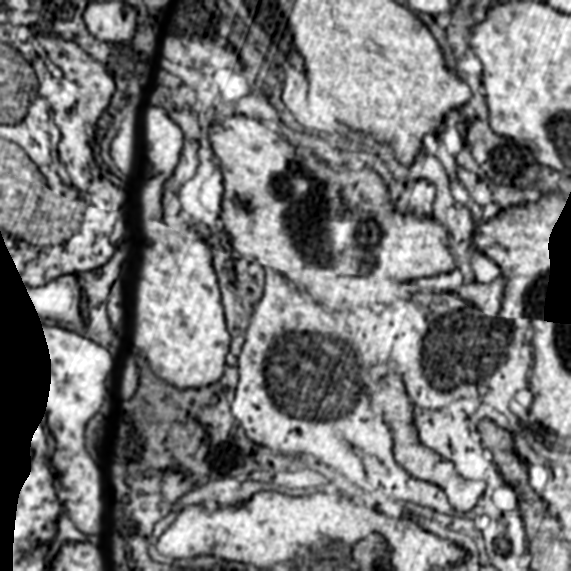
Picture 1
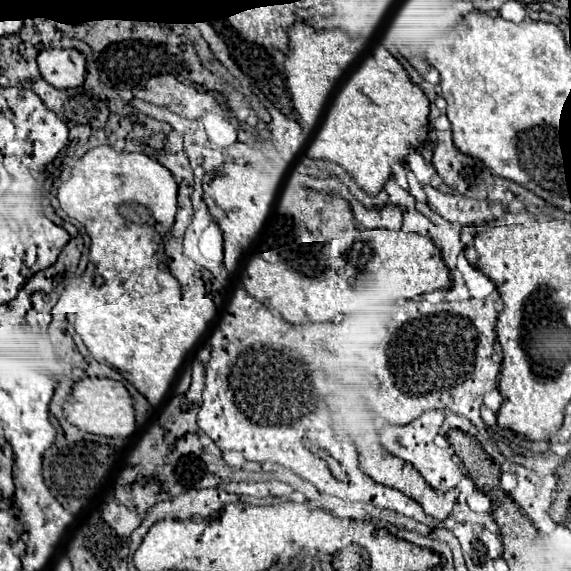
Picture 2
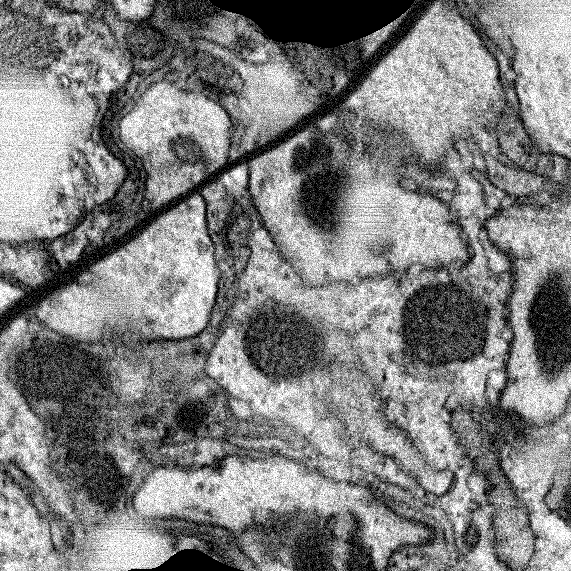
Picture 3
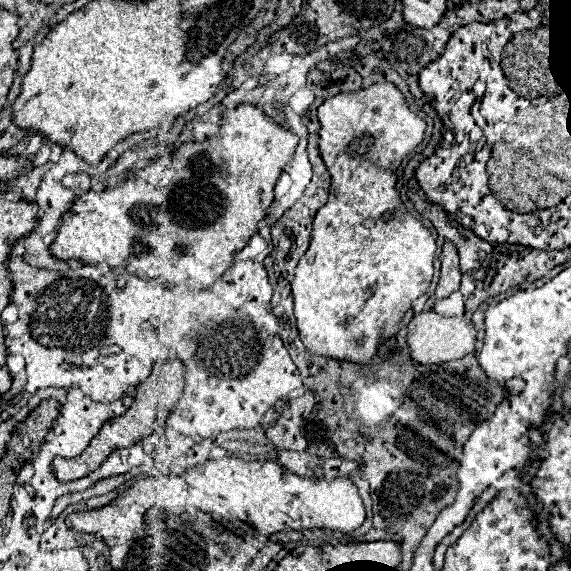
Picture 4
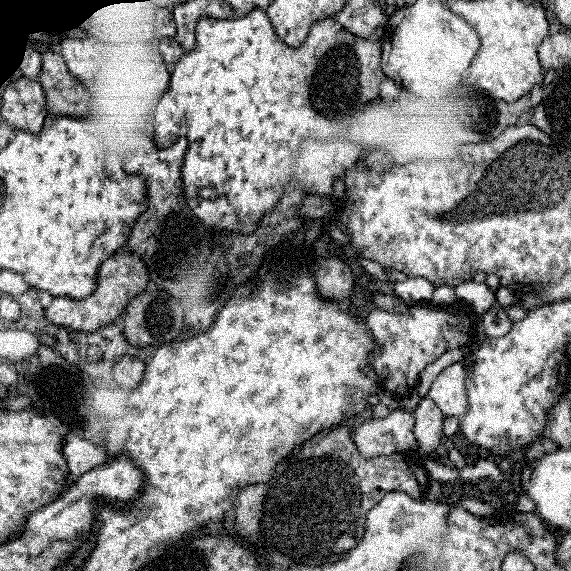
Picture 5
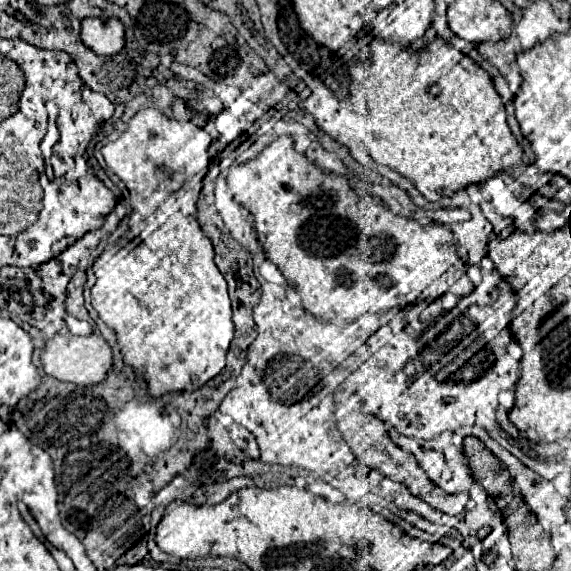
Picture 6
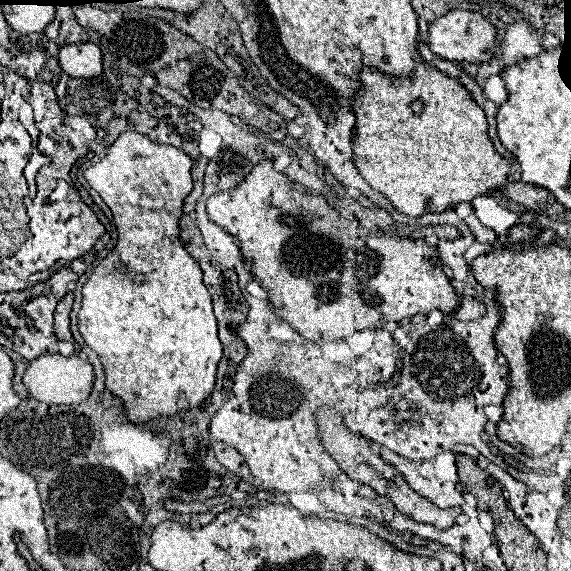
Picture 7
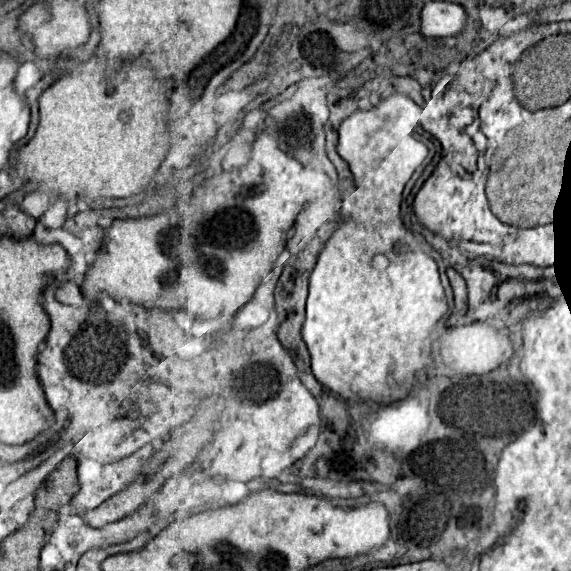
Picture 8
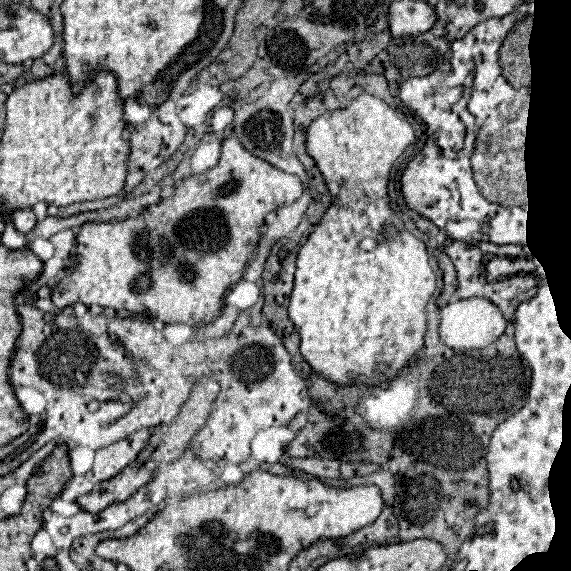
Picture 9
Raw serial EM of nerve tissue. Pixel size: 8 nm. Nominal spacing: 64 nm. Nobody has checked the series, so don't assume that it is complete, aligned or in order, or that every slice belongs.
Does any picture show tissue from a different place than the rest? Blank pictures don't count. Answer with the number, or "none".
5

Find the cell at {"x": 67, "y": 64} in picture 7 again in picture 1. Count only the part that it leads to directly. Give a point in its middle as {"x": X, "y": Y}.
{"x": 111, "y": 21}

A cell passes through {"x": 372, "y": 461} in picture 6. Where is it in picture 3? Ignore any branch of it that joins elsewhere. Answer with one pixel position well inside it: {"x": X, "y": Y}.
{"x": 352, "y": 387}

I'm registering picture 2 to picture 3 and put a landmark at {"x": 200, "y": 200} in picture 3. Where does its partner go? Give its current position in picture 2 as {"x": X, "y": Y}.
{"x": 174, "y": 281}

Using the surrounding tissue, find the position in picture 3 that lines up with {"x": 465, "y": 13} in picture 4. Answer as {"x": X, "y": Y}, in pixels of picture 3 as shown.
{"x": 87, "y": 5}

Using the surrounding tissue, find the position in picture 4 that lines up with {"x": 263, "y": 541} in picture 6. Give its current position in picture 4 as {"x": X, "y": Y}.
{"x": 257, "y": 513}

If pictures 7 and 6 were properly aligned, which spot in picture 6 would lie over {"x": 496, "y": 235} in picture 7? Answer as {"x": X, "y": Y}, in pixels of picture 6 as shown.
{"x": 510, "y": 223}

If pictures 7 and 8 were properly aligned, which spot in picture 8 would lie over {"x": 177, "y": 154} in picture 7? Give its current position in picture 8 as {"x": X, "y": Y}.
{"x": 351, "y": 119}

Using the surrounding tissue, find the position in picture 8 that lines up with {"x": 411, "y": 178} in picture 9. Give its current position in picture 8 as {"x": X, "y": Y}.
{"x": 425, "y": 198}

